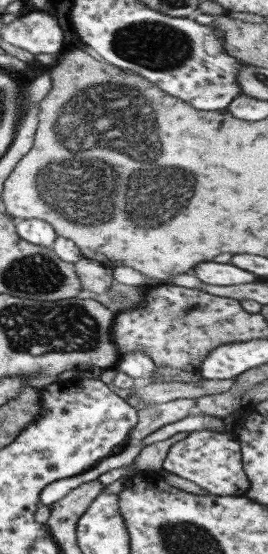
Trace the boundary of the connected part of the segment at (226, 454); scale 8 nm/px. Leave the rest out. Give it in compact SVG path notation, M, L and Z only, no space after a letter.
M215 431L188 432L167 451L162 469L195 483L213 496L243 496L249 482L242 469L240 447L234 435Z

